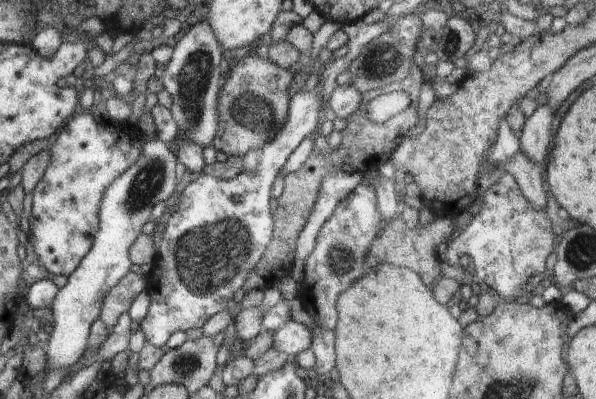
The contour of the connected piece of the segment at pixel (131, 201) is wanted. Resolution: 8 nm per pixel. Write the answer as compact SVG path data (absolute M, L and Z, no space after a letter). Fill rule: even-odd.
M158 138L148 141L136 162L107 188L100 204L100 224L92 246L78 268L66 278L51 306L53 330L43 344L46 373L70 368L83 357L89 346L90 326L100 316L105 294L136 268L136 264L132 264L131 246L138 236L144 235L144 224L152 221L156 204L162 200L168 202L171 196L176 196L176 188L180 188L183 167L178 154L172 143L166 144Z

